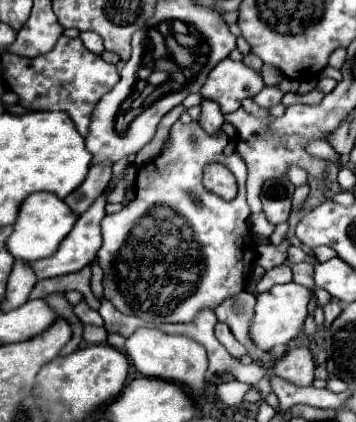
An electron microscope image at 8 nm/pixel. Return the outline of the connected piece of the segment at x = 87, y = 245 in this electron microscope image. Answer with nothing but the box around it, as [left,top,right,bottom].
[31,163,133,279]

